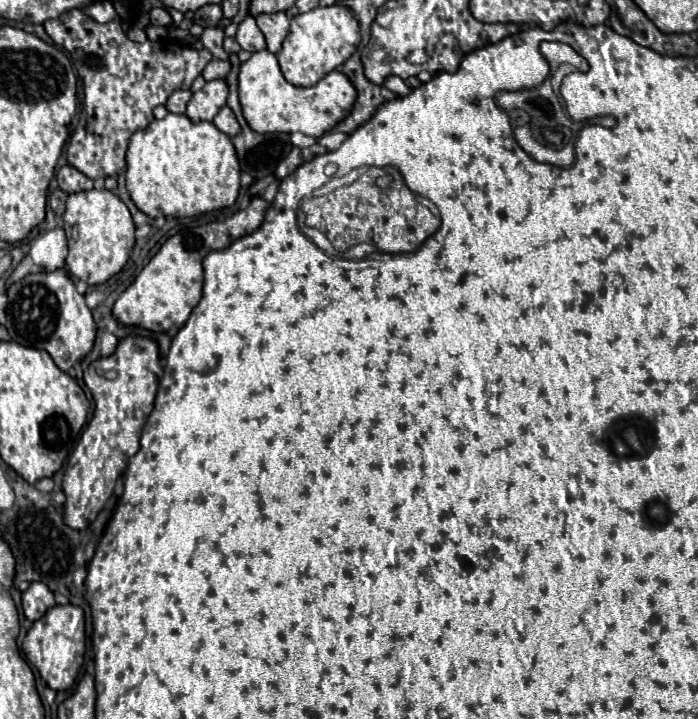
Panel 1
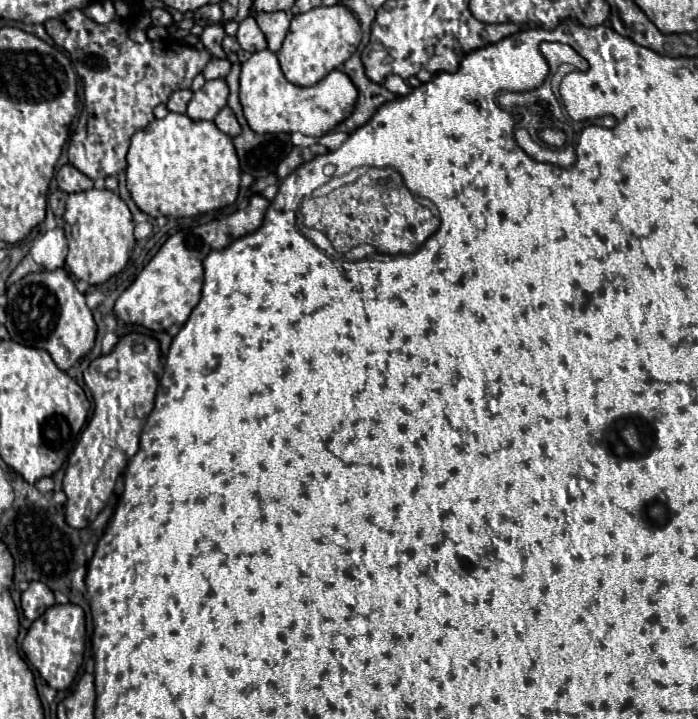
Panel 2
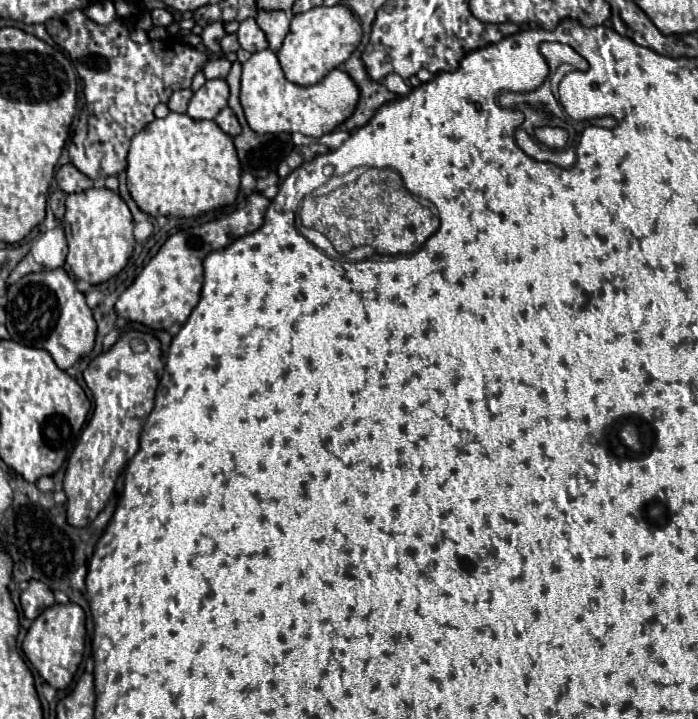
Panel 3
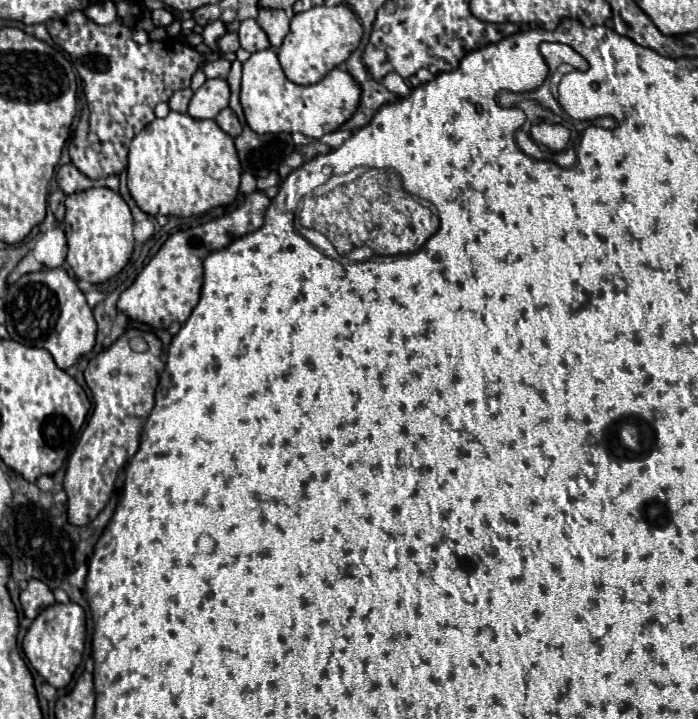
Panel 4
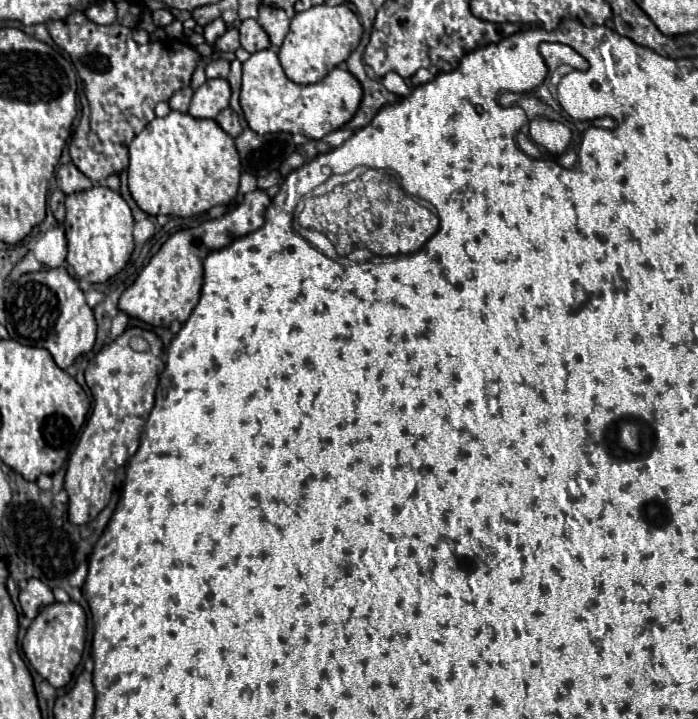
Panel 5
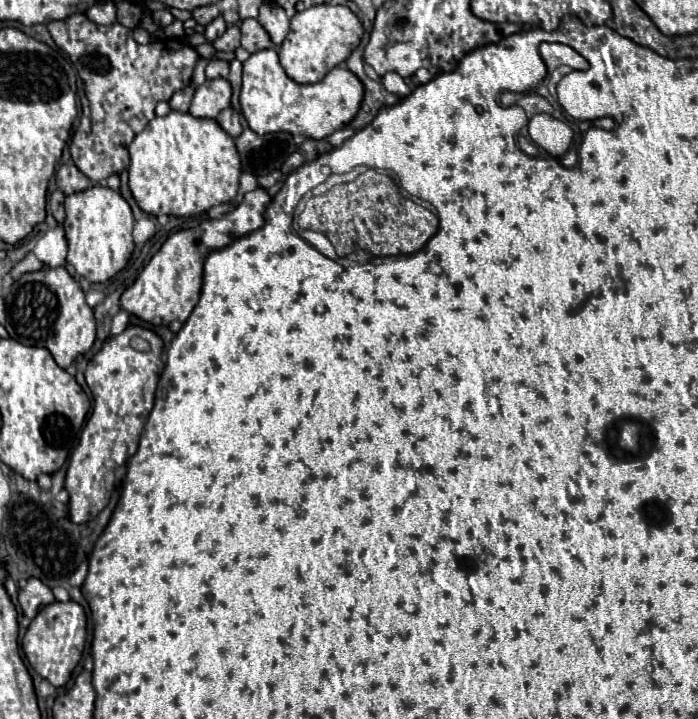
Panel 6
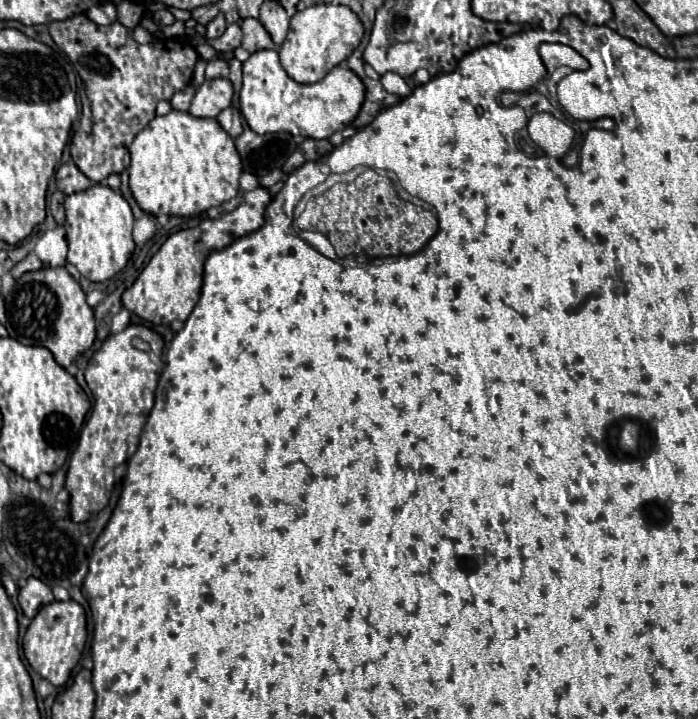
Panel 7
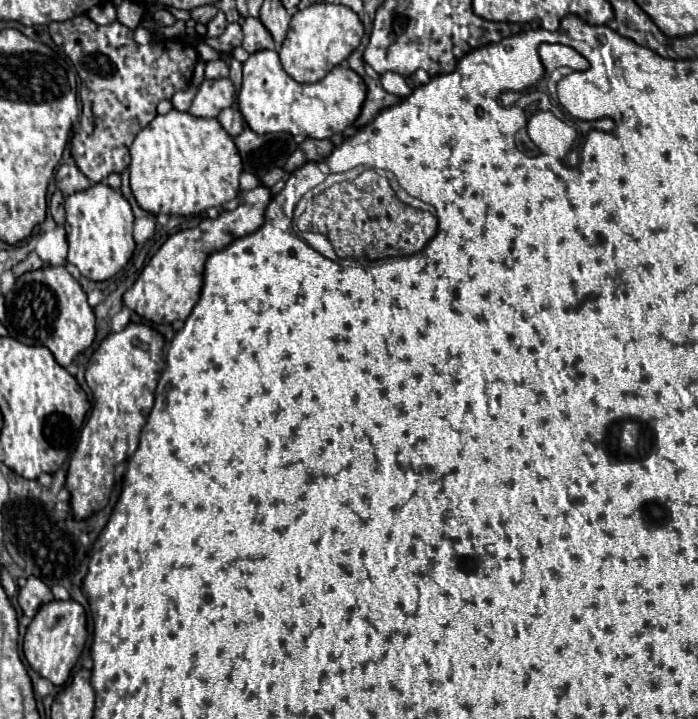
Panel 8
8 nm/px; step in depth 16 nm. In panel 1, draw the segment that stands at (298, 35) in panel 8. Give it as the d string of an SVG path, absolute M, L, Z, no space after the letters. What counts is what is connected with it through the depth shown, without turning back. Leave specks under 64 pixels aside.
M318 6L310 12L298 14L292 18L290 32L280 48L278 62L284 78L294 86L314 86L328 72L340 68L360 44L360 24L354 14L342 6Z

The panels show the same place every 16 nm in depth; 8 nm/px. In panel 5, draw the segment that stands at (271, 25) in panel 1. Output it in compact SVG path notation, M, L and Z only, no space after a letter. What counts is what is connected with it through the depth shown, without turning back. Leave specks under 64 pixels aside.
M260 6L258 22L268 32L272 44L278 48L282 44L282 40L286 38L288 26L290 26L286 12L282 8L274 8L274 6Z

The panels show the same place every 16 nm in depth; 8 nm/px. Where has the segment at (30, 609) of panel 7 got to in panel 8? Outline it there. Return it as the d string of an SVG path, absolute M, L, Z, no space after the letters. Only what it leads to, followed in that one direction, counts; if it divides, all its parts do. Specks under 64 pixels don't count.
M30 576L26 580L26 584L20 588L20 594L18 594L18 604L22 608L22 612L28 616L28 618L34 618L34 614L38 612L38 608L42 604L48 604L52 602L54 596L50 592L50 588L38 580L36 576Z

